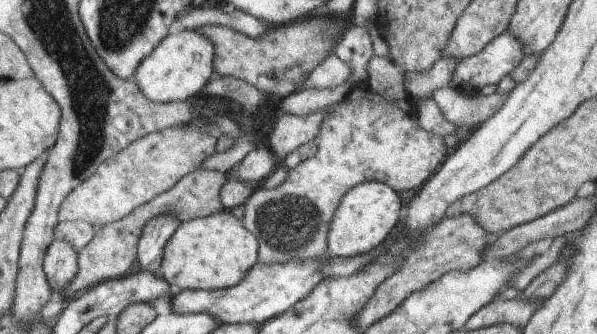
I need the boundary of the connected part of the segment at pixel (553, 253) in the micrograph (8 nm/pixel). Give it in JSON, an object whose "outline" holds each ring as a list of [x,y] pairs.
{"outline":[[[565,234],[555,236],[551,248],[549,248],[545,254],[535,256],[535,260],[533,260],[527,268],[523,268],[523,272],[519,272],[519,276],[515,276],[515,278],[511,280],[511,288],[515,286],[517,290],[525,290],[527,284],[529,284],[533,278],[537,278],[537,276],[539,276],[541,272],[545,272],[549,266],[557,264],[559,258],[561,258],[561,254],[563,254],[563,250],[565,250],[565,244],[567,244],[567,236],[565,236]]]}

